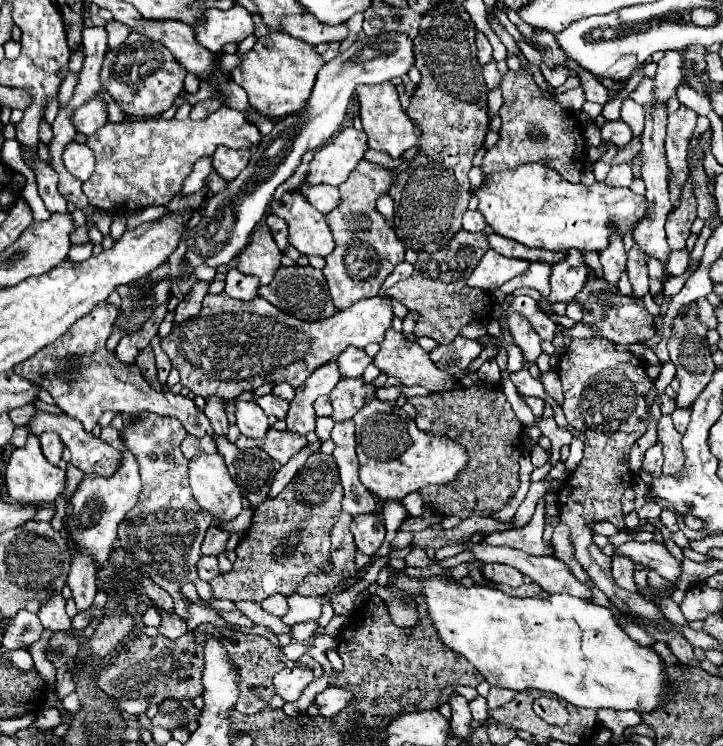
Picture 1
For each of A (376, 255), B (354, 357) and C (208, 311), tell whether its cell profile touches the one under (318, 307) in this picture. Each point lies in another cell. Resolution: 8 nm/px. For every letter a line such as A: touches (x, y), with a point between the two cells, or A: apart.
A: touches (329, 290)
B: apart
C: touches (293, 315)

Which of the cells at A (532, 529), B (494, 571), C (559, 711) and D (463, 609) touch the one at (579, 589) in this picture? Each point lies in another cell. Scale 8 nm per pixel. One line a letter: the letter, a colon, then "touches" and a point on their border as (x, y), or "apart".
A: touches (517, 549)
B: touches (504, 564)
C: apart
D: touches (570, 595)

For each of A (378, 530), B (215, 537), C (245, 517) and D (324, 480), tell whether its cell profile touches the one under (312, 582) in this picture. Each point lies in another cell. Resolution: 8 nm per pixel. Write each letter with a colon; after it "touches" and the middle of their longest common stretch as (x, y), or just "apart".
A: touches (352, 534)
B: apart
C: apart
D: touches (328, 555)

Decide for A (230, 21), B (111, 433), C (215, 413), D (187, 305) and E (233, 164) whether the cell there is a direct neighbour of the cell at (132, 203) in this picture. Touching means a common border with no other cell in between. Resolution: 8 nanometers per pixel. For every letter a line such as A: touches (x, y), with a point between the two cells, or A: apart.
A: apart
B: apart
C: apart
D: apart
E: touches (229, 147)

